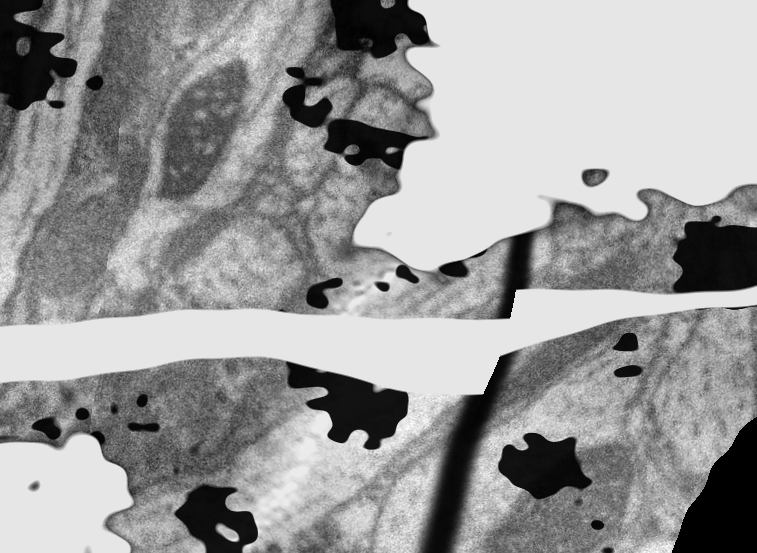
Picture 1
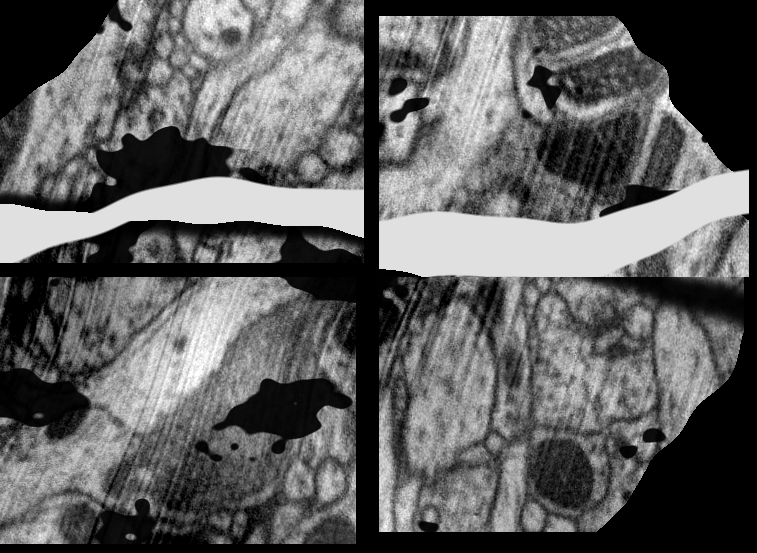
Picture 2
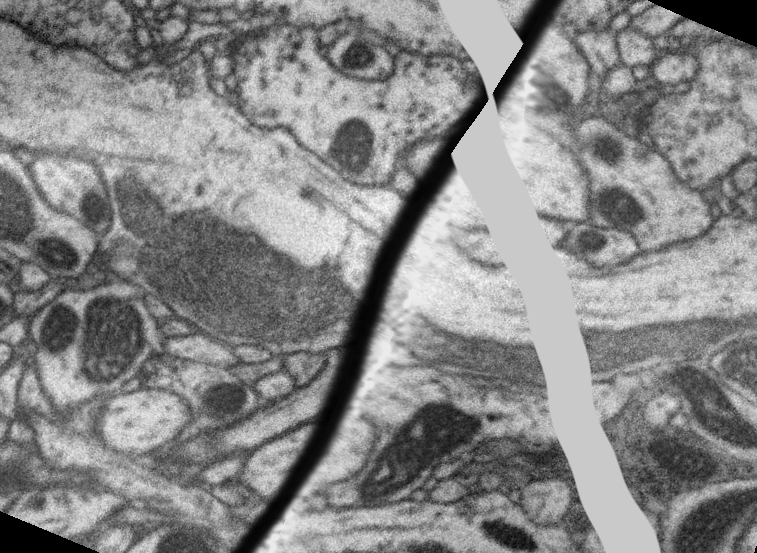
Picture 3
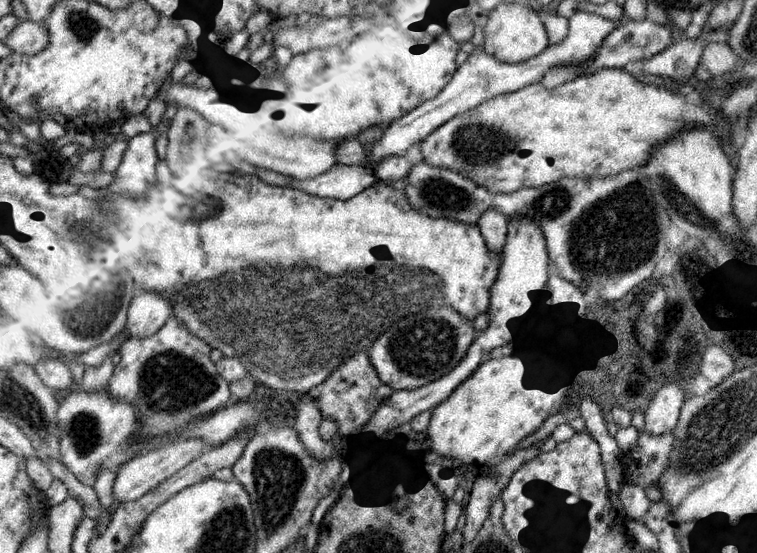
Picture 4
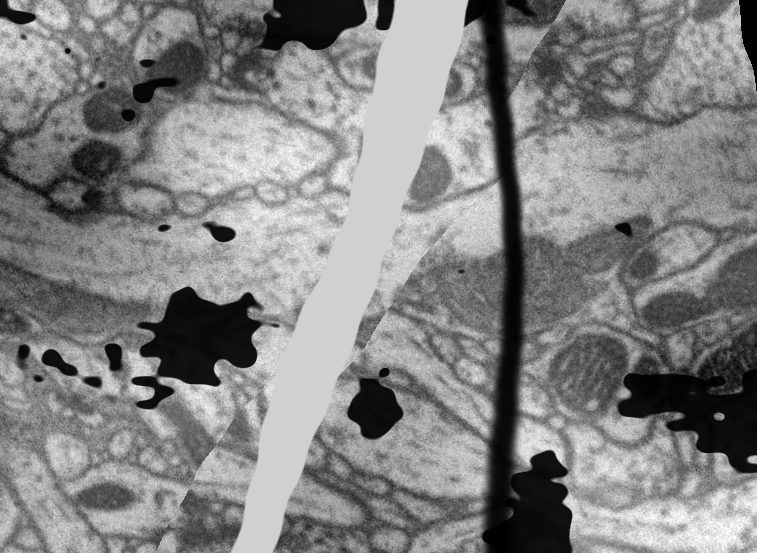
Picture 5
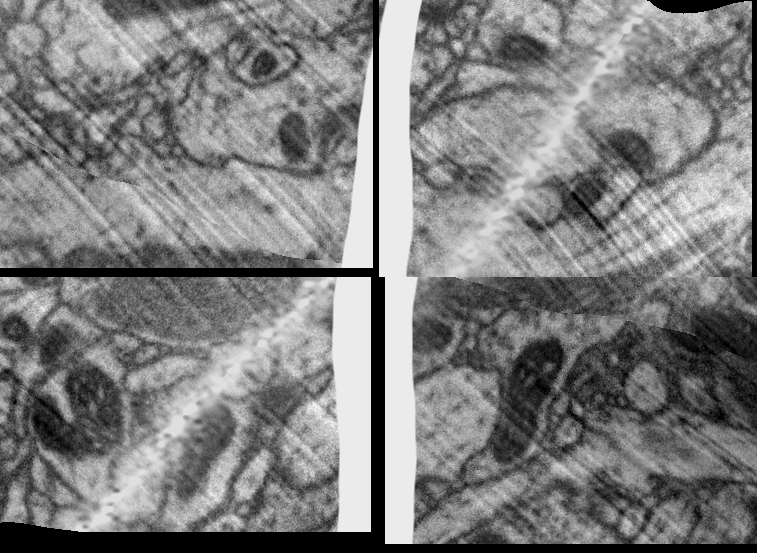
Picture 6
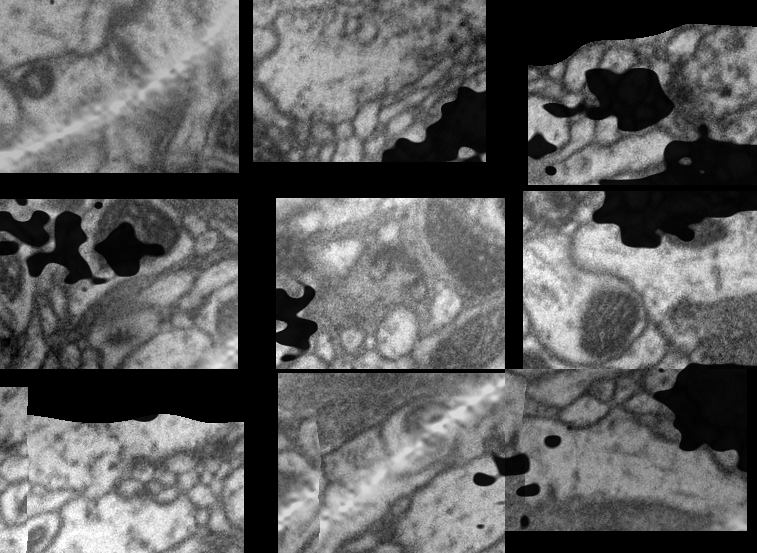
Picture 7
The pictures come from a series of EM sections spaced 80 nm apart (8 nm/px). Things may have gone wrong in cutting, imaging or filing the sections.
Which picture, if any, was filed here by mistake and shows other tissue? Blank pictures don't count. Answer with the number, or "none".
1

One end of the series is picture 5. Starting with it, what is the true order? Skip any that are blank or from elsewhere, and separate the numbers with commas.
5, 3, 6, 2, 7, 4

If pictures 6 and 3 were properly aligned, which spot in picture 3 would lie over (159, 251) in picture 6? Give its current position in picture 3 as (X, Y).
(216, 216)

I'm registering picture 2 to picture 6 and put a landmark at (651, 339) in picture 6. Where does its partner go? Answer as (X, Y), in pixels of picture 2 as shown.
(565, 201)

